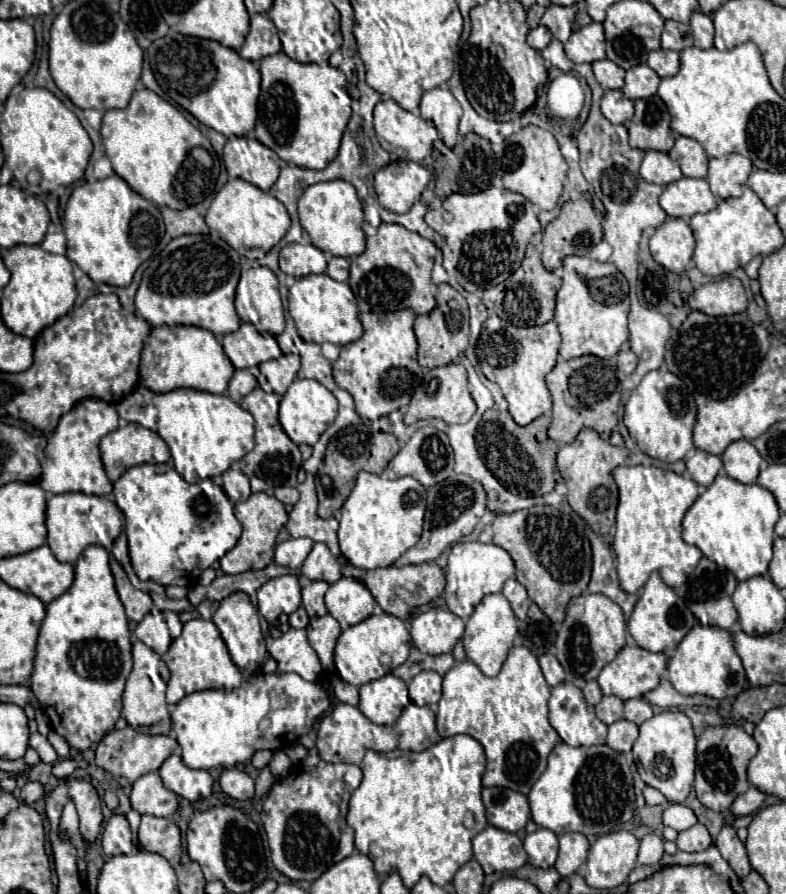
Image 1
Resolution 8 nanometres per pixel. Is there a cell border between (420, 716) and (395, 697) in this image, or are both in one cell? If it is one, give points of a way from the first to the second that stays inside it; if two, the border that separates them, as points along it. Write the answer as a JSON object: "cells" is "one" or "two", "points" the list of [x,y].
{"cells":"two","points":[[395,726],[403,709],[412,702]]}

